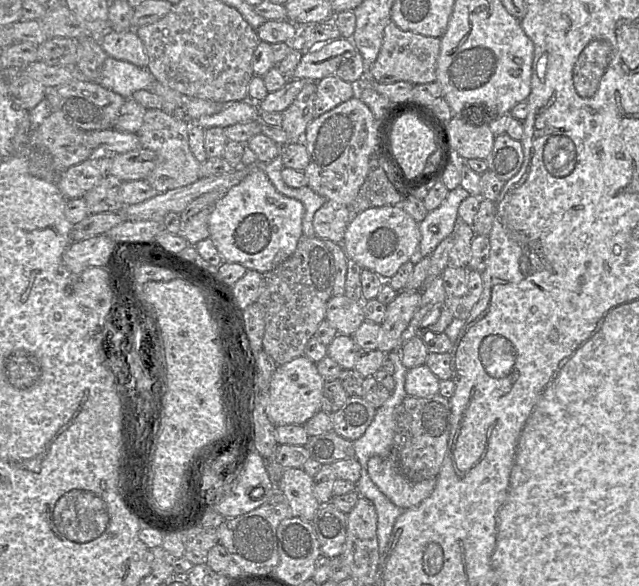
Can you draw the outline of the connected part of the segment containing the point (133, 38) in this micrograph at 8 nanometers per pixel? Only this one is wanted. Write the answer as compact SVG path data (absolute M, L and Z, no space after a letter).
M134 29L124 32L109 30L100 38L100 44L109 57L147 67L148 57L143 42Z

